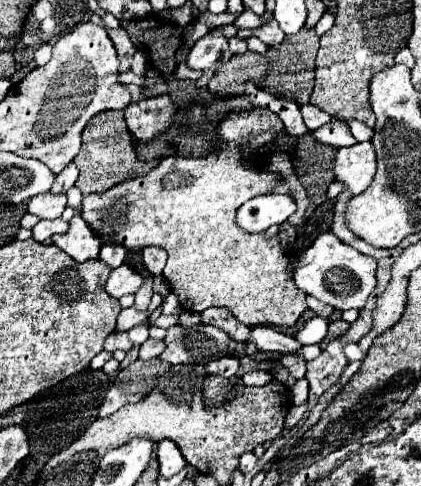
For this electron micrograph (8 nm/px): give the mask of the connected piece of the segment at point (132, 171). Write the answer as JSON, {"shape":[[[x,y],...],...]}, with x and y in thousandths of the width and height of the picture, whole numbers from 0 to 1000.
{"shape":[[[245,228],[235,237],[226,237],[202,270],[197,270],[197,302],[183,315],[183,323],[173,327],[183,348],[188,348],[188,368],[183,368],[183,385],[192,389],[197,401],[216,401],[216,397],[249,397],[254,389],[264,389],[268,381],[297,372],[297,368],[321,368],[335,364],[344,356],[354,356],[363,344],[373,344],[373,331],[330,331],[316,327],[316,311],[306,315],[306,286],[302,278],[278,278],[278,228]]]}

